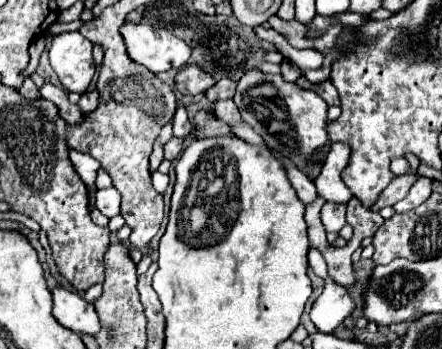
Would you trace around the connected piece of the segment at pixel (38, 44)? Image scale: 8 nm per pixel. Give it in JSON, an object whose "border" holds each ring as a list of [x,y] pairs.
{"border":[[[44,37],[35,38],[29,48],[30,61],[26,70],[22,72],[24,76],[29,77],[32,73],[35,72],[39,59],[41,57],[42,52],[45,50],[46,40]]]}

